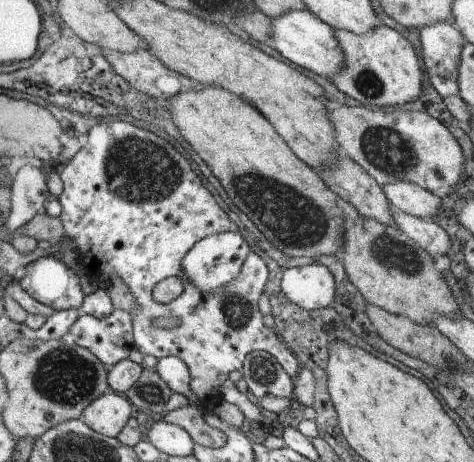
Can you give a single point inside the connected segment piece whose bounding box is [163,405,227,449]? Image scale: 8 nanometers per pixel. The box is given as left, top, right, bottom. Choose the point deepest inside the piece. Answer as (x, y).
(190, 418)

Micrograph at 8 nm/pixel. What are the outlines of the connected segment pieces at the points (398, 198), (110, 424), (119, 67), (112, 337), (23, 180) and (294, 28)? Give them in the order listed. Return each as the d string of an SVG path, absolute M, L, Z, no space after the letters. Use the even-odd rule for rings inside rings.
M395 181L382 186L382 188L393 209L416 215L419 218L431 219L441 205L439 197L415 183Z
M109 390L86 408L82 420L96 433L118 437L135 412L130 400Z
M137 49L132 53L105 51L104 56L117 76L137 90L160 98L163 103L179 93L201 87L189 77L169 70L146 49Z
M113 310L113 314L106 319L80 314L69 332L74 335L75 344L90 350L103 363L103 366L116 365L118 362L128 359L130 352L135 348L131 314L122 310Z
M29 165L18 170L9 190L11 210L8 228L18 231L42 210L50 192L41 170Z
M304 9L292 10L273 19L272 34L270 34L267 45L278 51L286 60L296 64L296 66L306 68L306 70L310 70L310 72L314 72L322 77L334 78L336 74L339 74L344 66L344 52L333 34L334 28L322 23L314 14Z

